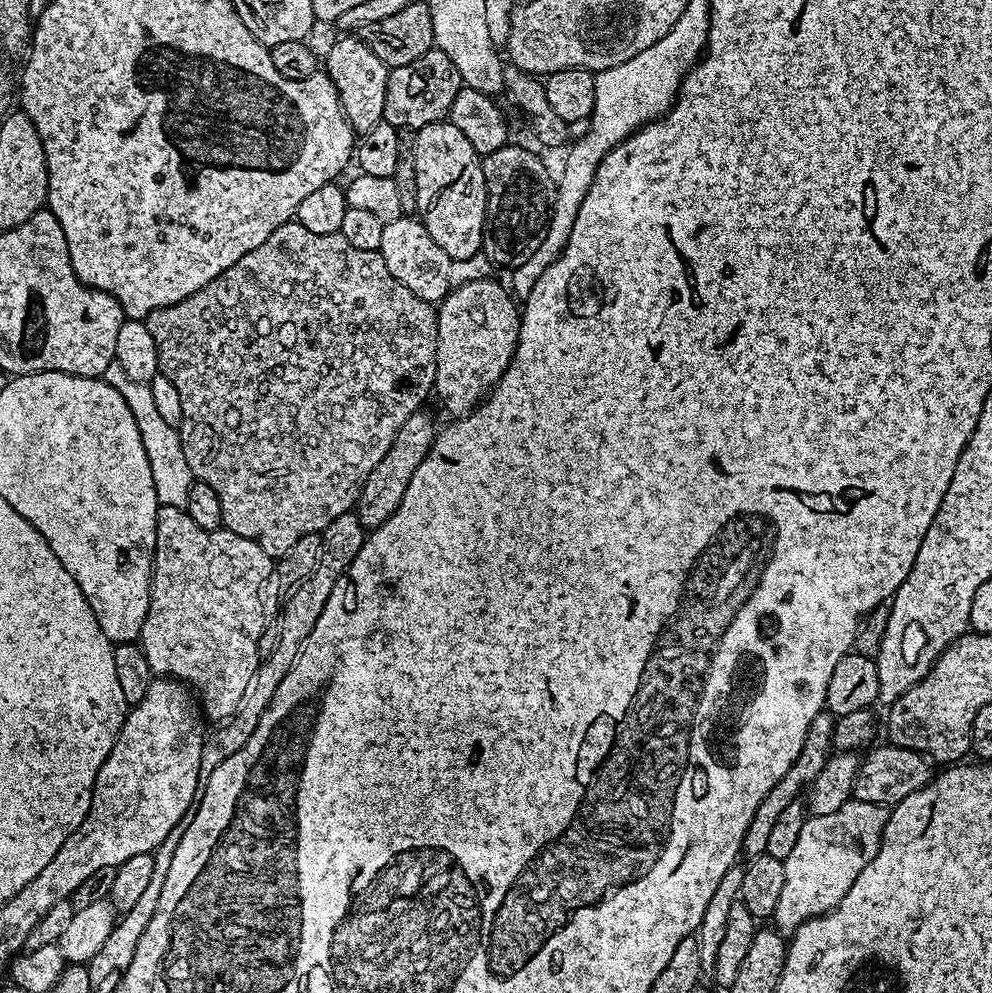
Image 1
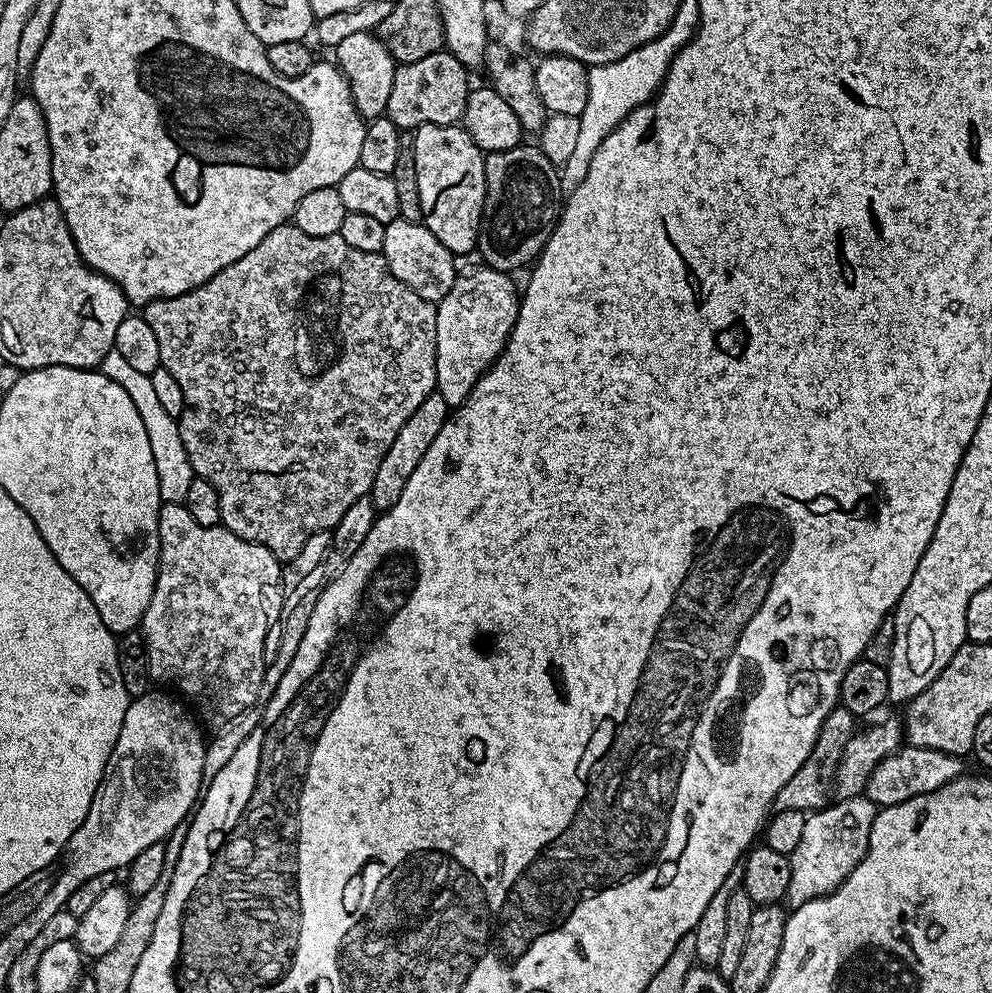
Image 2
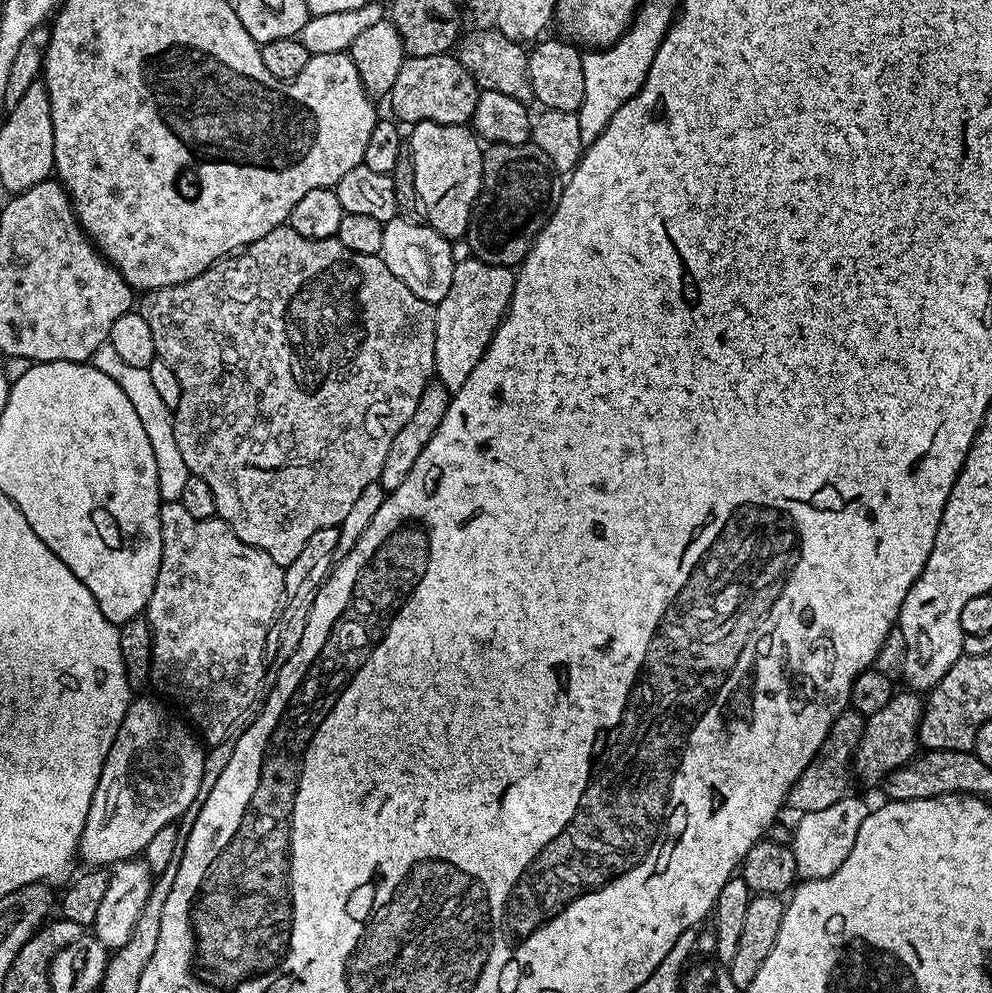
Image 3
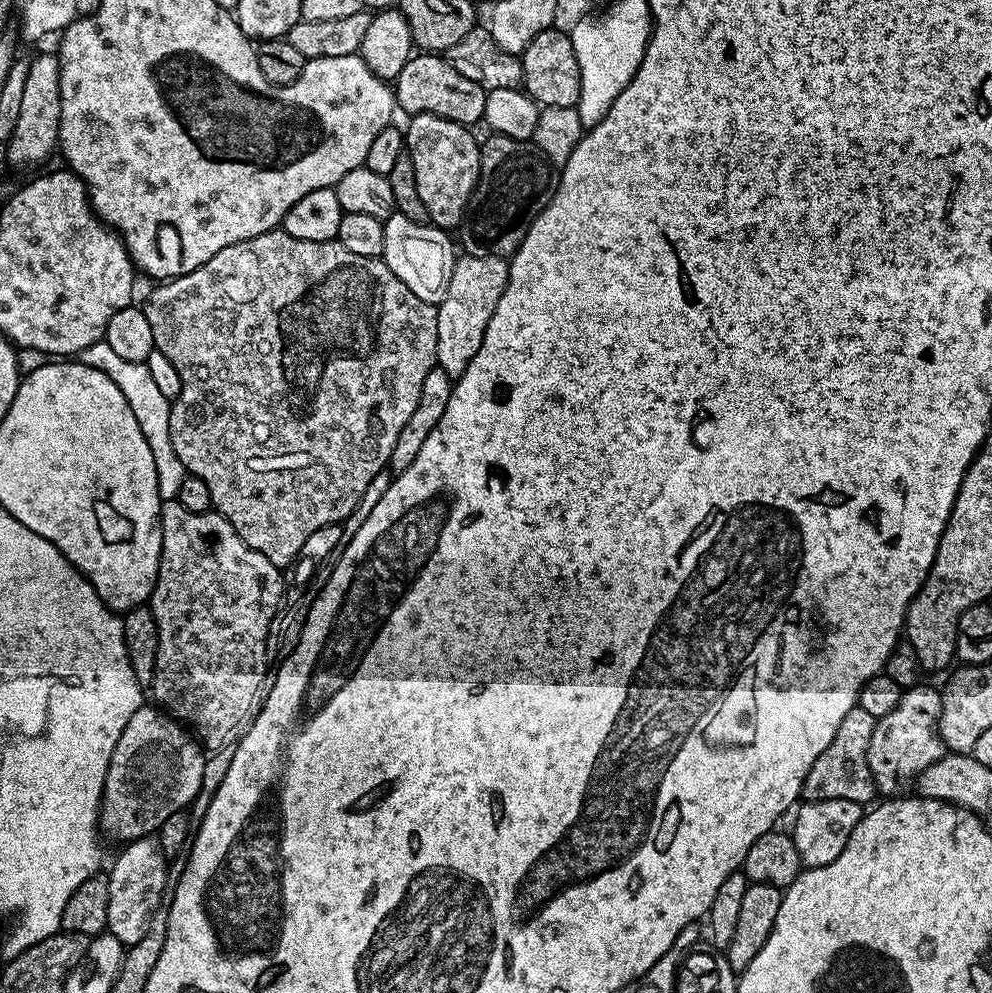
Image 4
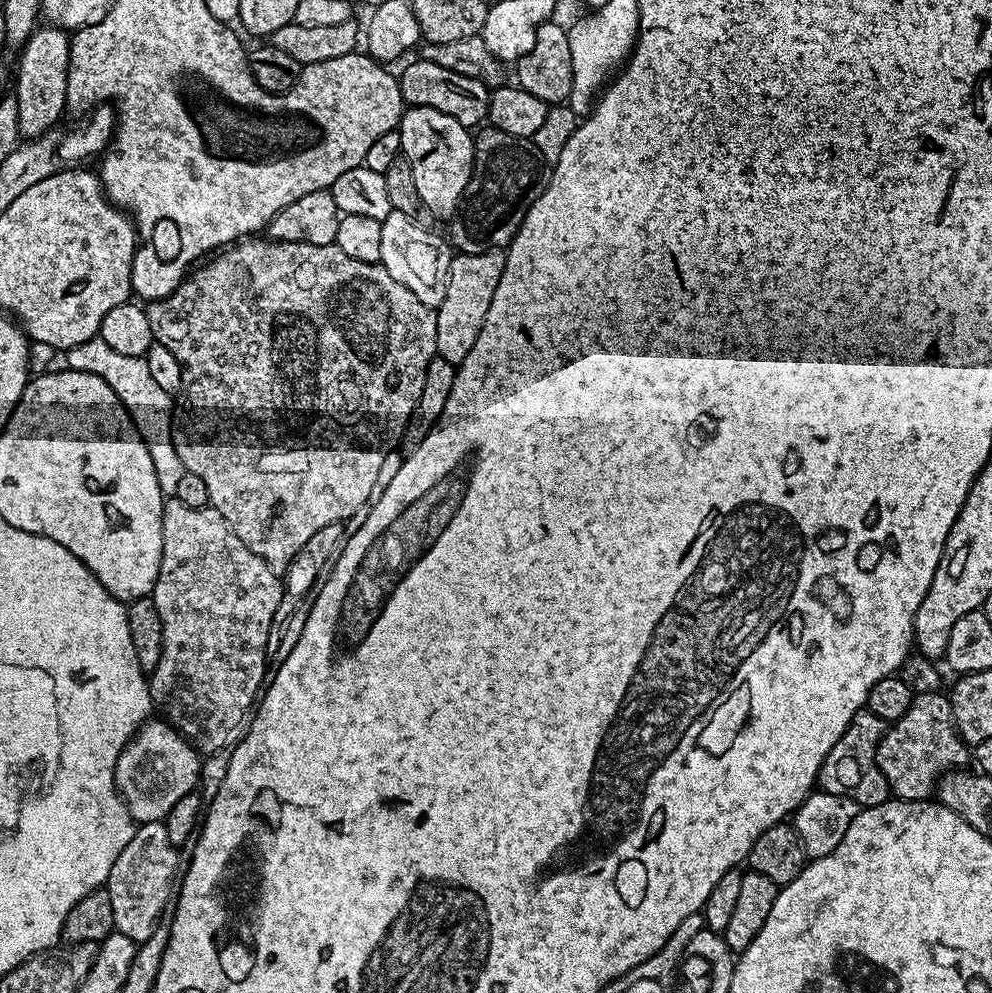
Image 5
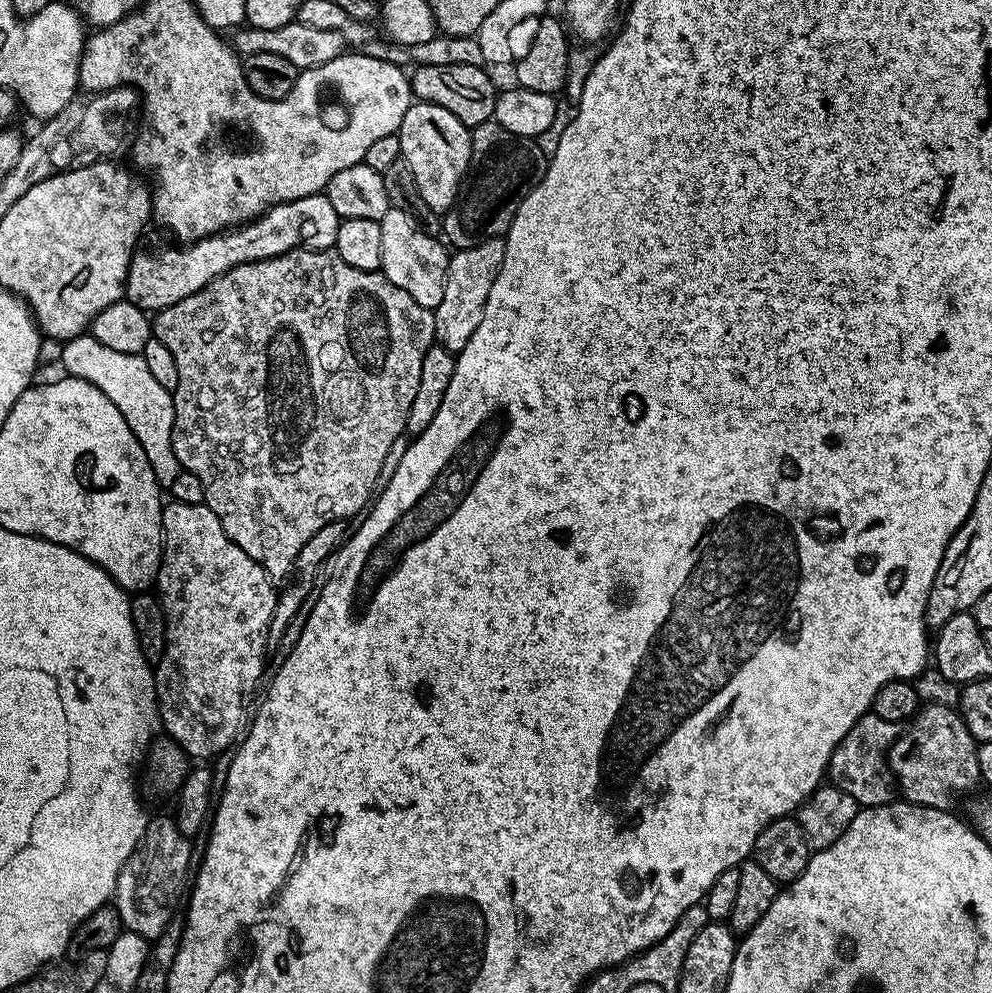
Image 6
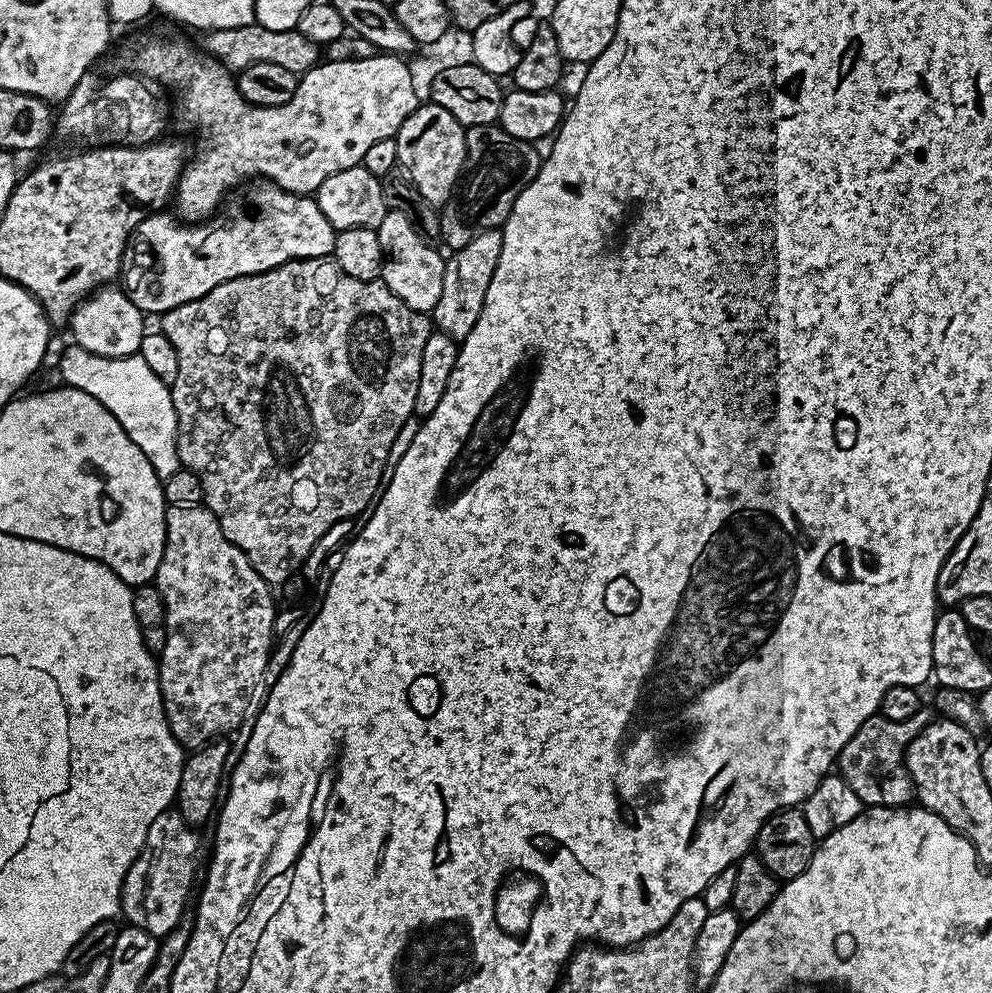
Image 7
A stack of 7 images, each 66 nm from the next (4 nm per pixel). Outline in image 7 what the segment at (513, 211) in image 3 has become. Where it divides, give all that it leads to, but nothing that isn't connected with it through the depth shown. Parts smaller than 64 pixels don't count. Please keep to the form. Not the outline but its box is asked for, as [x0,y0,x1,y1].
[439,123,542,250]

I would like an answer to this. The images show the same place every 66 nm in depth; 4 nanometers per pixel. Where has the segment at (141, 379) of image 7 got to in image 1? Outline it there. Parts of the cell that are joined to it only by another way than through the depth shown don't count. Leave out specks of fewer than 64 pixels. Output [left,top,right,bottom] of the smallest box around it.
[102,362,194,509]

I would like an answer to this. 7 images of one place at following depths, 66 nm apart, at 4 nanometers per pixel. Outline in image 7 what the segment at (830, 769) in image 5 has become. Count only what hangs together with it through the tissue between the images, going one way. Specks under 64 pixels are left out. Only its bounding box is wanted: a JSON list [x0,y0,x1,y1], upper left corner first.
[838,706,934,808]

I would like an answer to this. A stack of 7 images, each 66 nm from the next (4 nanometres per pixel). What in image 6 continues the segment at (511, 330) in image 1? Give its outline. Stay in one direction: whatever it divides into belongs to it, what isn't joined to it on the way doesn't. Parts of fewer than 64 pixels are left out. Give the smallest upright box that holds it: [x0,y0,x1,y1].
[434,238,504,354]

